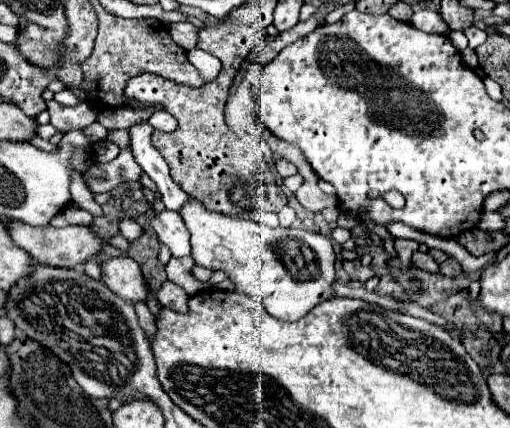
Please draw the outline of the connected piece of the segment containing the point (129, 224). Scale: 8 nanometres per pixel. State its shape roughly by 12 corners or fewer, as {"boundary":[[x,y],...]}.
{"boundary":[[132,219],[120,221],[120,231],[128,241],[144,235],[144,229]]}

